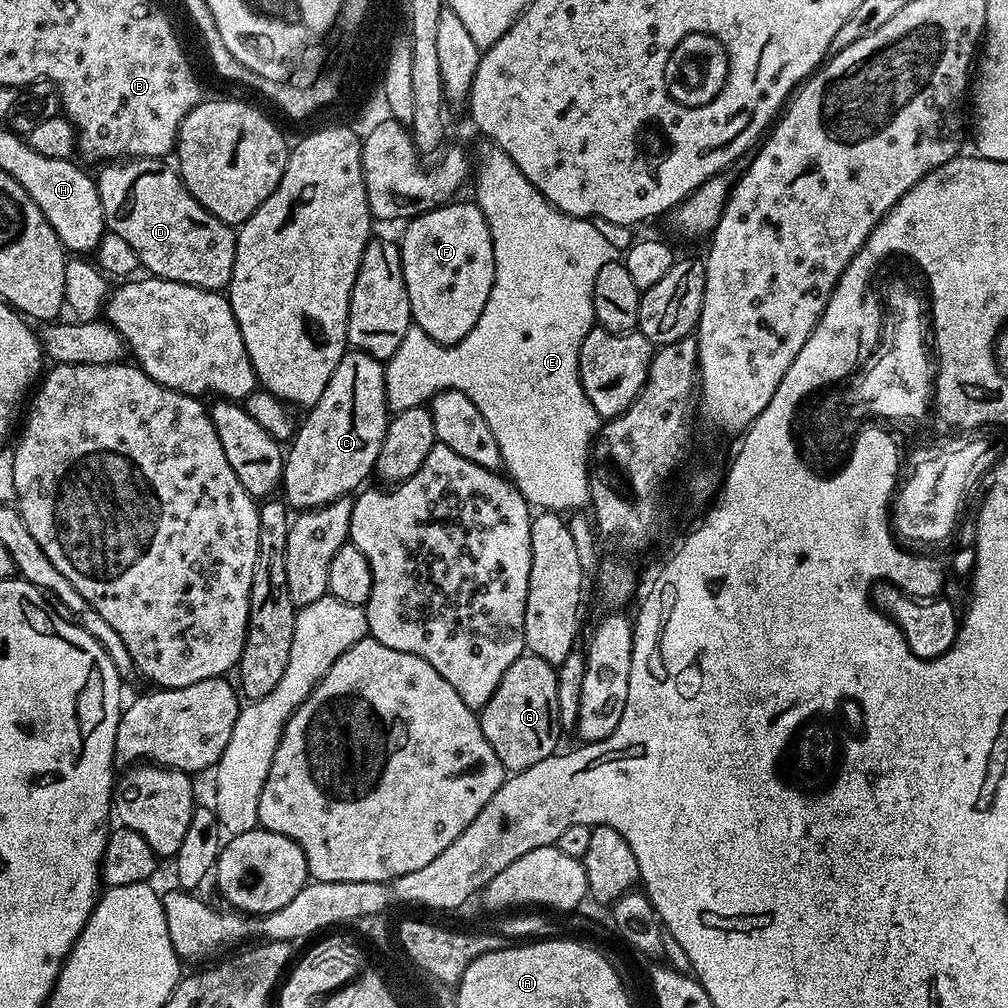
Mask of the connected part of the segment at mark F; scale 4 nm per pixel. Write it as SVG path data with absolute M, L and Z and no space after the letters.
M468 202L468 204L456 203L442 204L428 212L421 212L420 215L412 217L411 220L403 225L404 237L399 237L398 240L400 257L402 258L402 274L406 278L406 294L410 298L412 323L418 325L424 331L425 336L429 336L431 340L439 344L457 344L459 340L466 338L466 334L470 334L470 330L474 330L478 318L482 318L482 310L486 310L486 298L490 298L490 290L496 281L494 278L494 242L490 234L490 226L486 222L482 210L474 202Z

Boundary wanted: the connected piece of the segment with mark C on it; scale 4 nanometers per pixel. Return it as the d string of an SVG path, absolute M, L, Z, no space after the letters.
M345 351L334 374L330 374L330 382L326 382L326 390L322 390L322 398L318 398L313 408L307 409L305 416L308 417L299 421L296 434L286 448L282 481L283 499L293 509L322 508L338 498L355 493L365 483L363 480L373 475L378 450L382 450L382 438L390 419L384 370L385 365L370 354Z

